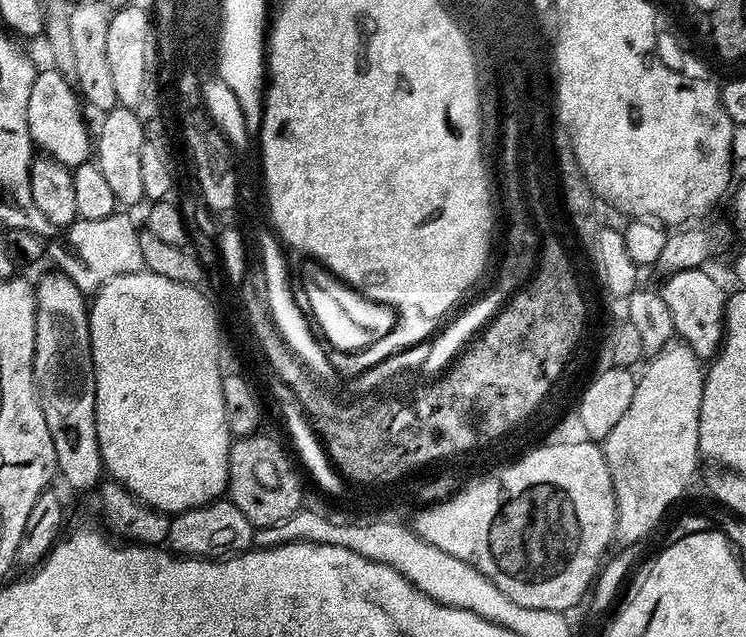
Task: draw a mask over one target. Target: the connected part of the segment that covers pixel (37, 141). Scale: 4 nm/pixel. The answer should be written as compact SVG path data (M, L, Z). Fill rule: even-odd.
M54 66L41 67L34 78L30 91L30 102L27 107L29 132L33 145L41 153L53 160L62 162L67 168L73 169L89 163L94 152L94 136L88 133L84 125L84 116L80 113L82 100L74 87L73 81L67 80Z

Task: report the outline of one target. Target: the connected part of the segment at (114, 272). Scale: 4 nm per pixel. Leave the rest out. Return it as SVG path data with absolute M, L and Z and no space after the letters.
M117 210L106 218L82 220L77 218L63 233L64 240L51 245L50 256L56 259L61 273L85 294L95 294L102 285L122 274L145 271L144 248L140 245L140 232L124 210Z

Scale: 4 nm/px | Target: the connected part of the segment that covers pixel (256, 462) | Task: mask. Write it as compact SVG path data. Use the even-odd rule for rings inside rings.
M242 436L233 439L232 449L228 452L227 495L246 514L253 529L266 526L278 526L299 512L304 500L304 488L300 485L300 476L292 465L284 448L272 436Z

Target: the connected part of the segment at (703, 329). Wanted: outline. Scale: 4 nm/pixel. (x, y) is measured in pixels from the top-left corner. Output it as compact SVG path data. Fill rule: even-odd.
M691 268L671 273L662 287L666 306L670 306L670 315L674 317L676 336L688 345L694 354L701 358L711 358L720 351L720 341L724 339L724 305L726 292L708 273L708 270Z

